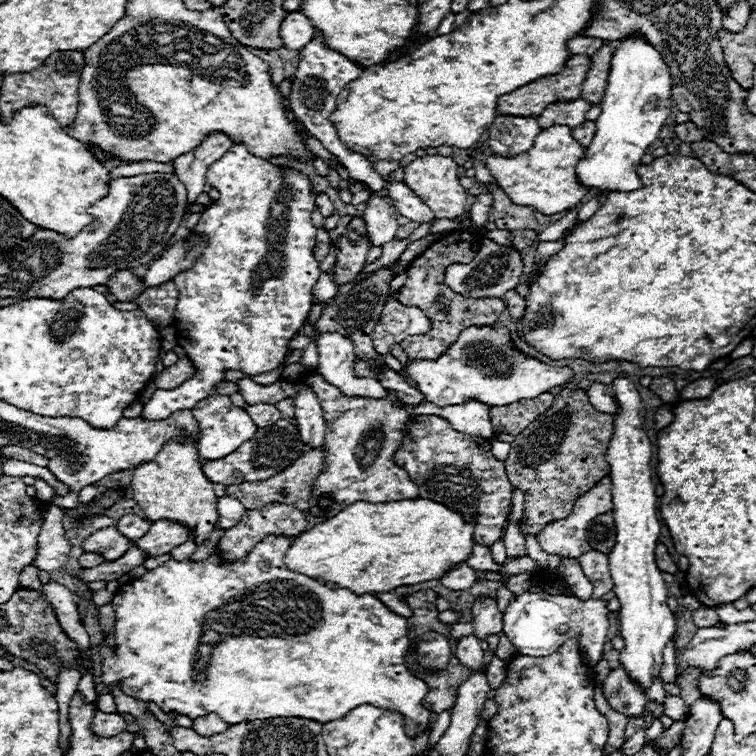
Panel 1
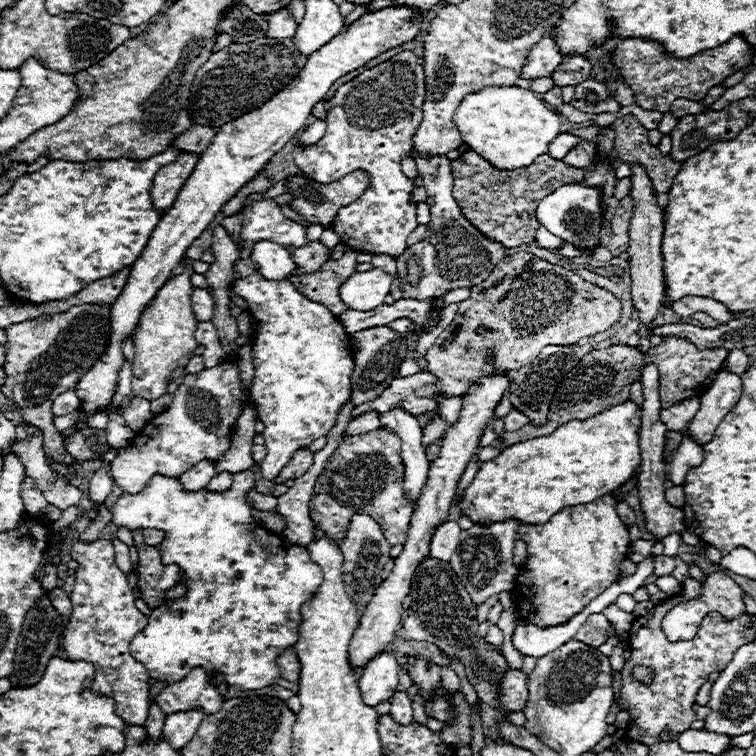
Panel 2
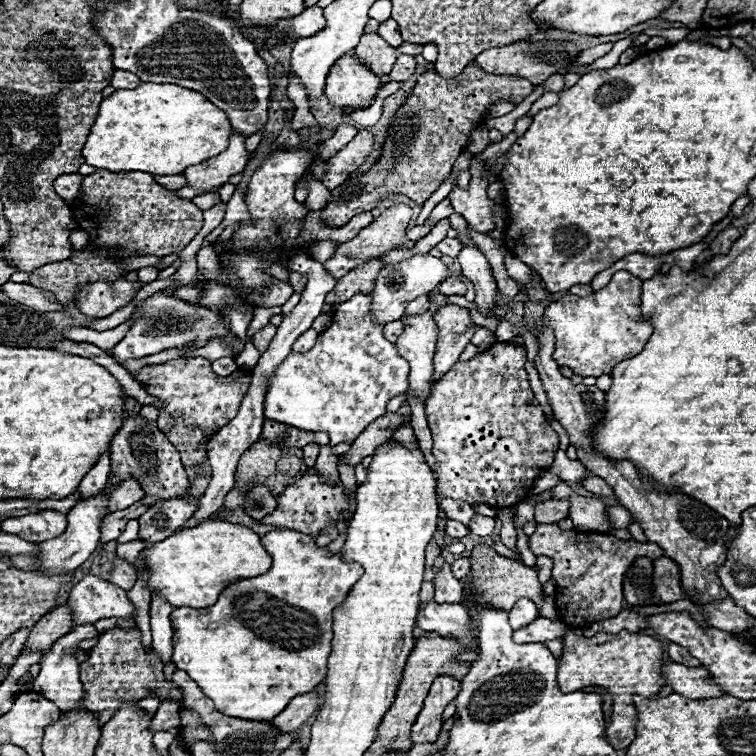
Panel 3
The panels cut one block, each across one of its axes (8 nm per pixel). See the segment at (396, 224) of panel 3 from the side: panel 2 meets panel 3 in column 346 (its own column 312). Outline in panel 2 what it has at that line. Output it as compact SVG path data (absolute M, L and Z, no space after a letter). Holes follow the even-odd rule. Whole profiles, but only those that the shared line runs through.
M314 240L300 248L290 248L290 256L300 272L316 272L328 260L328 248L320 240Z

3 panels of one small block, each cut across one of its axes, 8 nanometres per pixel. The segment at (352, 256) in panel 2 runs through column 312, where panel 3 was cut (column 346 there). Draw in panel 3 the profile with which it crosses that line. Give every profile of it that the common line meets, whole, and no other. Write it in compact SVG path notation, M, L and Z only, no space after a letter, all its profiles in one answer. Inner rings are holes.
M370 260L366 264L360 264L360 266L352 268L346 276L342 276L336 282L334 290L328 292L326 304L330 304L332 310L336 310L338 304L350 300L354 294L360 294L360 292L370 294L372 288L374 288L372 284L374 284L378 272L382 270L382 264L384 264L382 260Z

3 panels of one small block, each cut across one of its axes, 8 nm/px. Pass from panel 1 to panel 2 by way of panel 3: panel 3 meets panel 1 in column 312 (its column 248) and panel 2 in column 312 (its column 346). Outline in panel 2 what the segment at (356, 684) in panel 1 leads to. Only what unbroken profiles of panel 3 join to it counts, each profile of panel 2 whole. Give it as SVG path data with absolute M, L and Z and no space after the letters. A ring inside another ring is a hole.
M248 468L248 470L242 470L242 472L236 472L232 476L232 486L224 492L210 492L208 488L202 488L198 492L186 492L180 484L180 476L162 476L162 474L156 474L152 476L152 480L148 480L148 484L144 486L142 492L138 494L128 494L128 492L122 492L120 498L116 500L116 504L112 506L112 524L116 526L126 526L130 530L136 530L136 528L160 528L164 532L168 532L168 540L164 540L164 544L158 546L160 554L164 556L164 562L168 564L180 564L180 568L184 568L186 572L186 586L188 586L188 594L184 598L178 598L178 600L168 600L164 602L162 606L154 608L152 614L150 614L150 620L146 624L146 628L132 640L130 644L130 652L132 656L136 656L136 660L140 660L146 668L148 668L148 674L154 678L154 680L166 680L166 682L176 682L176 680L182 680L194 666L204 666L208 668L208 672L212 672L212 668L216 668L228 684L232 686L238 686L242 690L258 690L258 688L264 688L264 686L270 686L278 676L278 654L284 650L284 648L290 648L296 644L298 640L298 626L300 626L300 606L312 598L312 594L316 592L316 588L320 586L322 582L322 570L318 564L314 564L306 552L306 548L302 546L290 546L286 544L280 536L270 536L266 530L258 528L258 524L254 522L252 514L250 514L250 504L246 502L246 494L256 486L254 482L254 470Z

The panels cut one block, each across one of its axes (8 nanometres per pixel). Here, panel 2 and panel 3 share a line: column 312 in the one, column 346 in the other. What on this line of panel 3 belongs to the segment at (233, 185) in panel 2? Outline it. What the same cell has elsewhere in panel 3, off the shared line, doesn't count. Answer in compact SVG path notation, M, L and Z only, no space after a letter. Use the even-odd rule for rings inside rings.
M348 52L334 62L334 68L330 68L324 92L338 110L344 110L348 106L358 108L368 102L374 98L378 88L378 76L370 72L370 68L364 66L352 52Z

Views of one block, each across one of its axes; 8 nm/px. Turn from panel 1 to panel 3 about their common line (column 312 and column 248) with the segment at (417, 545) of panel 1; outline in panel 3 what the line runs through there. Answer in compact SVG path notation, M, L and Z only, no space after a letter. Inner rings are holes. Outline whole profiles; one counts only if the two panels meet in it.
M206 520L196 528L186 528L180 534L146 548L144 558L150 568L148 588L152 594L160 592L174 608L208 608L234 580L262 576L272 568L272 558L254 530L222 520Z

